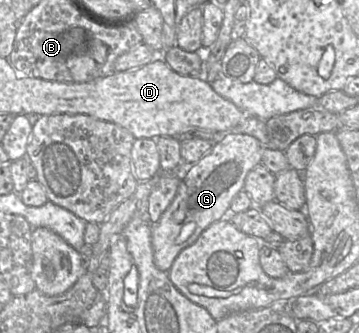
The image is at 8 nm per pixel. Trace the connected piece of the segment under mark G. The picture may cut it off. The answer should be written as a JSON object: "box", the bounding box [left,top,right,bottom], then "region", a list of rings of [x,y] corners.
{"box":[151,133,262,272],"region":[[[226,133],[224,138],[214,143],[210,152],[197,163],[184,164],[182,162],[174,172],[162,172],[177,174],[181,182],[171,204],[159,220],[152,224],[151,242],[154,263],[158,269],[168,272],[177,255],[184,248],[192,245],[209,225],[229,216],[231,201],[239,191],[243,190],[247,174],[261,163],[262,150],[261,142],[250,135]]]}

